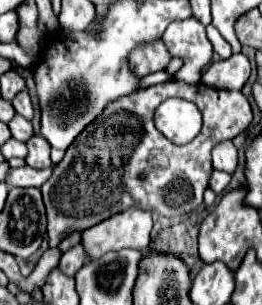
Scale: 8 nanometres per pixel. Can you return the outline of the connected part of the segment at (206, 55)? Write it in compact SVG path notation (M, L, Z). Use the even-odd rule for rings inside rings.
M196 18L172 22L164 32L164 42L172 56L184 58L184 66L174 78L188 84L200 82L202 68L212 62L212 44L206 38L204 26Z

